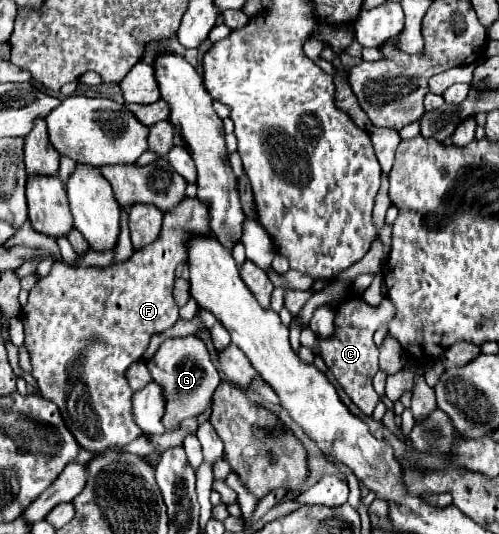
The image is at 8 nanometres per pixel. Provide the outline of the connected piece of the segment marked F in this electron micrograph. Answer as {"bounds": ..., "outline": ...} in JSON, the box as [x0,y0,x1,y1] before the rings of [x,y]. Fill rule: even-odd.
{"bounds":[21,196,211,452],"outline":[[[197,196],[185,198],[177,208],[181,210],[167,212],[165,238],[157,238],[149,246],[135,250],[125,262],[115,262],[105,268],[57,264],[57,268],[51,268],[51,272],[35,284],[23,306],[21,322],[25,326],[25,346],[31,354],[31,374],[41,396],[59,406],[65,424],[69,424],[69,430],[85,450],[103,452],[105,448],[127,446],[141,434],[131,416],[133,390],[125,380],[125,370],[135,360],[143,358],[153,334],[165,332],[177,322],[179,306],[173,300],[175,268],[179,262],[187,260],[189,240],[211,234],[209,208],[205,208]]]}

